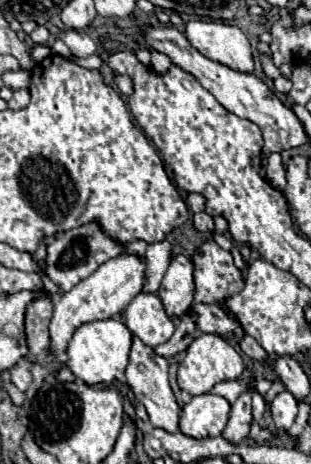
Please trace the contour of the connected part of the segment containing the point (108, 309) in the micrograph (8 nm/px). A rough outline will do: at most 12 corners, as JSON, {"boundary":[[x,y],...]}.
{"boundary":[[114,258],[64,292],[52,352],[80,324],[120,314],[144,284],[142,258]]}

